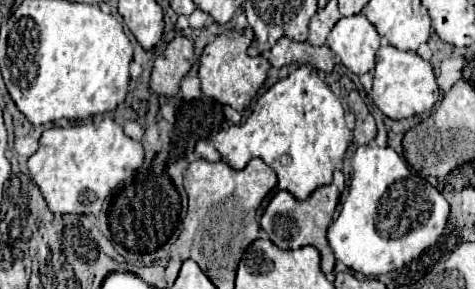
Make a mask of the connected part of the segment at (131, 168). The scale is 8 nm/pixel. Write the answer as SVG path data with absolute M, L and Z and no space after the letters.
M105 117L85 125L43 131L39 149L29 157L27 167L55 215L97 215L107 195L121 182L134 177L135 171L143 165L143 157L141 143L127 137L119 123Z

